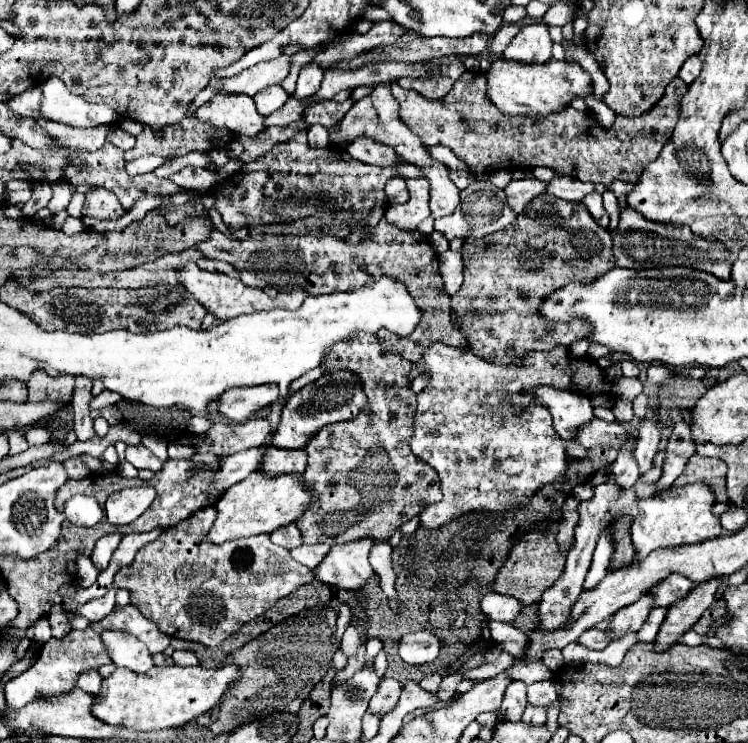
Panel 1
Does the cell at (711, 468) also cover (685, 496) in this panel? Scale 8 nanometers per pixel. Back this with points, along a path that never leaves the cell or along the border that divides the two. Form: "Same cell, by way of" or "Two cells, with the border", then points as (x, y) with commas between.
Two cells, with the border (671, 488), (677, 489), (680, 487), (685, 487), (686, 485), (692, 483), (702, 482), (707, 485), (707, 488), (712, 489), (715, 495), (716, 503)

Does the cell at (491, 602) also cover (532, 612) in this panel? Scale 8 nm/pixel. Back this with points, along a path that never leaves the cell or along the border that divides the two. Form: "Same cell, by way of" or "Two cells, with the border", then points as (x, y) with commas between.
Two cells, with the border (512, 624), (516, 619), (518, 619), (520, 613), (522, 613), (522, 611), (525, 609), (525, 606)

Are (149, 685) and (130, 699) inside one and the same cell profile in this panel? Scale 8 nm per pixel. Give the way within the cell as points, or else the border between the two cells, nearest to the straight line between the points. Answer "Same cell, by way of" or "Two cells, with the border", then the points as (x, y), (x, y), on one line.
Same cell, by way of (138, 690)

